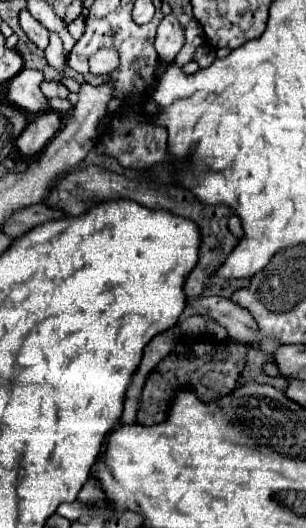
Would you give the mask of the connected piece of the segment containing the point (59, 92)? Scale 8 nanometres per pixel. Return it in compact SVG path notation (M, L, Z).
M43 82L41 84L41 92L47 98L67 98L71 92L61 84L61 82Z

